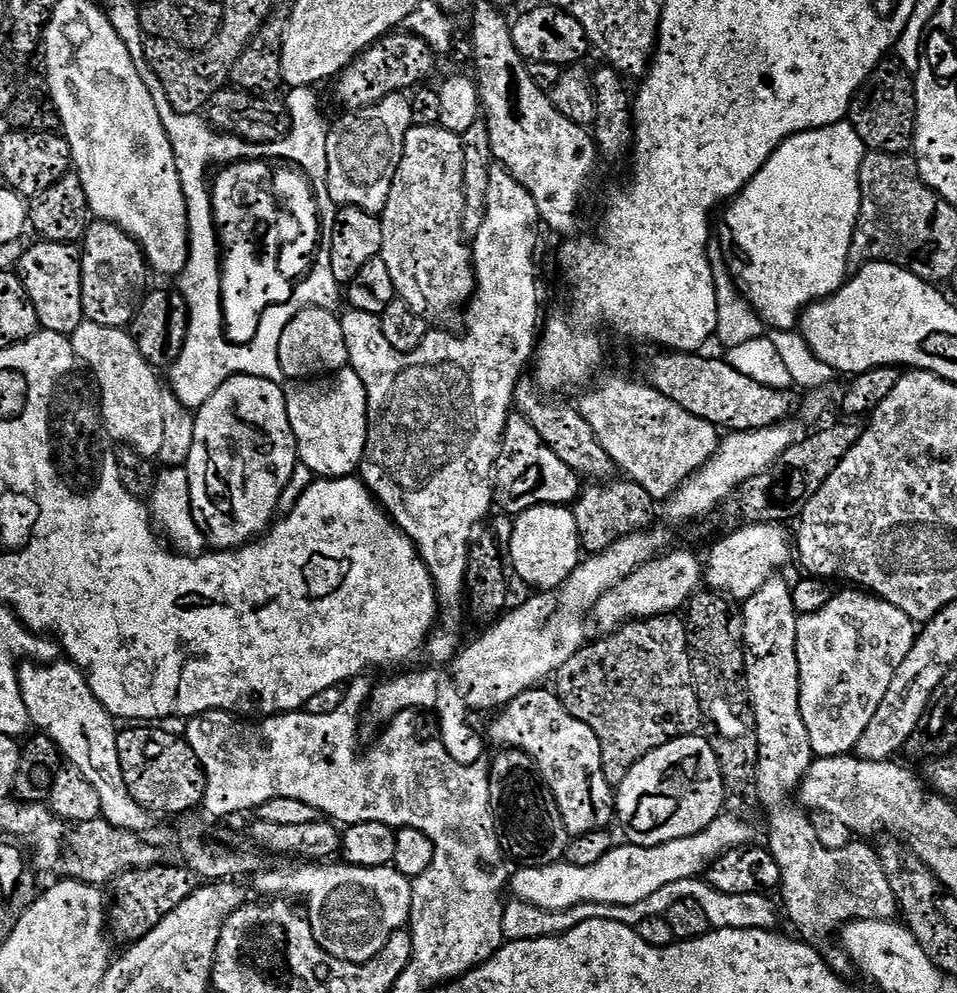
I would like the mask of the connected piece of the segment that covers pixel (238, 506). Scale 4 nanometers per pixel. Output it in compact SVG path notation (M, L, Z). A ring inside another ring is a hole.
M232 376L222 382L194 417L193 444L189 448L186 463L188 503L192 508L193 521L207 540L209 549L240 548L257 539L273 523L280 491L288 480L288 467L292 460L294 464L294 441L288 430L284 389L276 380Z

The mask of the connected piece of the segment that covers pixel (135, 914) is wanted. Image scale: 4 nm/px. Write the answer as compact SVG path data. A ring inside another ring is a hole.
M184 866L164 867L138 868L116 877L116 893L110 896L110 907L106 912L106 924L113 937L116 935L118 939L128 940L127 942L141 940L147 932L154 930L154 926L158 926L158 922L162 922L162 918L166 918L166 914L170 914L170 910L182 906L182 902L194 894L198 886L195 872Z

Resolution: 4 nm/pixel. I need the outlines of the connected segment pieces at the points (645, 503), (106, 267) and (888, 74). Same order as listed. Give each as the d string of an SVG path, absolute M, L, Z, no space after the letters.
M621 481L587 485L573 503L577 543L587 555L609 548L614 541L645 531L651 525L650 512L654 507L652 497L632 481Z
M92 222L87 228L88 225L82 232L84 249L79 249L78 252L83 319L89 324L97 324L103 328L123 329L131 325L132 313L136 311L138 297L141 295L140 283L144 280L144 272L146 273L143 253L135 241L113 224Z
M881 62L856 92L848 107L847 123L858 134L865 149L899 157L909 151L916 127L916 86L913 77L899 63Z

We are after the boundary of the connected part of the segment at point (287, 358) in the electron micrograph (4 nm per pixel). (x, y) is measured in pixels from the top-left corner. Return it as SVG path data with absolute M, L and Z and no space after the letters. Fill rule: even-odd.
M324 306L301 308L297 316L282 330L278 342L277 358L280 363L279 375L289 381L323 378L339 372L348 364L348 345L344 339L344 326Z

